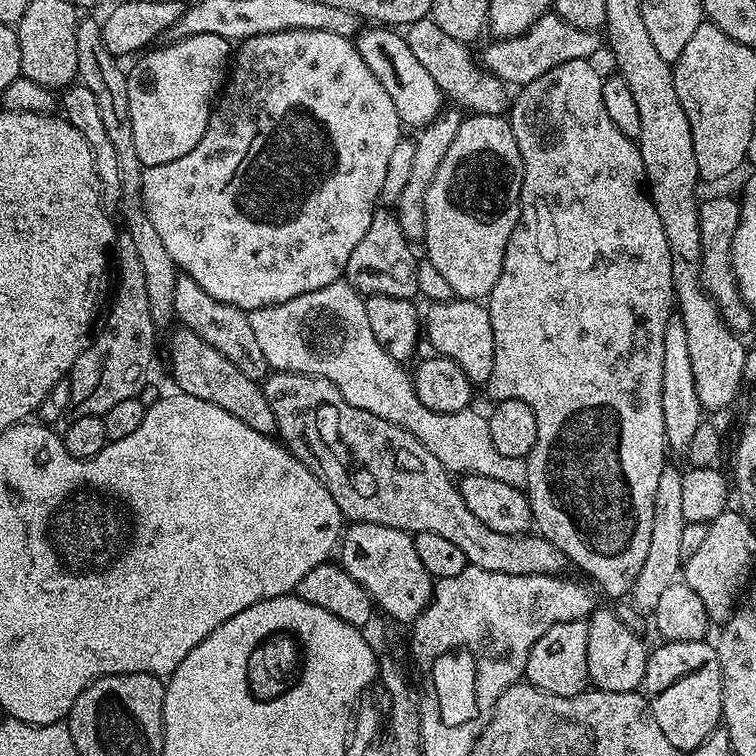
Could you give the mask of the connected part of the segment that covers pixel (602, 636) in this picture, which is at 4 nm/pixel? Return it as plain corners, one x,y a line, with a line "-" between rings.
603,606
587,617
586,666
588,679
601,692
635,692
643,685
649,649
616,613

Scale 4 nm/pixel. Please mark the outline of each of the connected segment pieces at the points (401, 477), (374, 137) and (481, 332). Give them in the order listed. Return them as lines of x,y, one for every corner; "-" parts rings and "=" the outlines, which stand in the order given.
272,370
264,377
262,387
266,402
270,402
270,410
274,410
279,439
288,451
295,454
311,472
315,472
326,490
330,490
330,498
334,498
340,508
341,517
352,522
374,522
378,526
390,526
409,534
439,534
441,538
446,538
462,549
462,554
466,554
471,567
490,570
494,574
558,576
565,571
564,556
558,546
550,543
545,536
498,534
498,530
482,526
482,522
478,522
478,518
474,518
474,514
466,510
466,502
462,502
457,481
442,466
442,462
438,462
438,458
434,458
434,454
430,454
430,450
426,450
426,446
422,446
422,442
414,438
414,434
378,418
378,414
350,406
350,402
342,398
338,386
334,386
326,378
307,376
304,372
=
286,30
274,34
258,34
254,38
239,41
230,60
230,79
212,105
210,122
206,126
206,134
202,134
202,142
198,142
198,146
194,146
190,154
174,158
174,162
144,169
140,195
144,212
154,225
154,230
158,230
162,246
166,246
170,258
174,258
177,269
183,275
194,278
194,282
198,282
198,286
202,286
202,290
206,290
210,298
238,306
247,313
253,312
255,308
269,308
290,302
290,298
322,290
344,276
346,262
350,262
354,246
358,246
358,242
362,242
366,235
366,230
370,230
370,222
380,204
386,165
394,154
394,146
398,146
402,138
400,131
402,125
398,110
394,110
390,94
386,94
382,82
374,78
370,66
362,62
362,54
358,54
355,43
349,37
330,34
330,30
=
453,298
446,302
438,302
429,307
429,312
425,311
422,316
422,332
432,343
433,353
450,358
466,370
468,377
472,379
473,385
487,385
490,374
494,370
494,326
490,326
490,314
487,307
479,300
462,300

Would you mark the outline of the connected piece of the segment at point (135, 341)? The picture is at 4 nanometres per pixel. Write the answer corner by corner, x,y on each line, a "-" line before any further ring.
126,234
117,235
114,241
114,268
120,271
120,281
117,284
115,281
116,297
104,320
104,329
91,337
70,373
70,412
73,417
103,417
117,402
139,397
156,356
158,326
150,314
150,298
146,298
146,273
142,270
134,242

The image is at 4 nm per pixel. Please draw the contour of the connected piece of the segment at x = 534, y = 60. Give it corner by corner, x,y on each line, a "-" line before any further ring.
555,14
538,17
521,36
512,36
508,40
496,38
491,42
493,44
482,55
483,67
509,86
534,82
534,78
542,78
546,70
554,70
554,66
562,66
562,62
588,60
599,50
600,42
602,46
601,37
597,33
578,30

